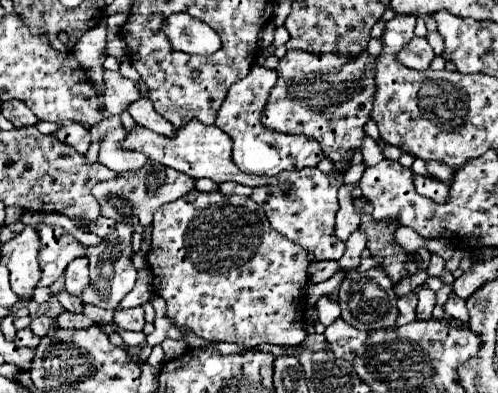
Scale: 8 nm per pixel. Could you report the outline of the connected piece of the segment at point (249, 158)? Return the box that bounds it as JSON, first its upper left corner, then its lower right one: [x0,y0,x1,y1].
[215,65,323,175]

